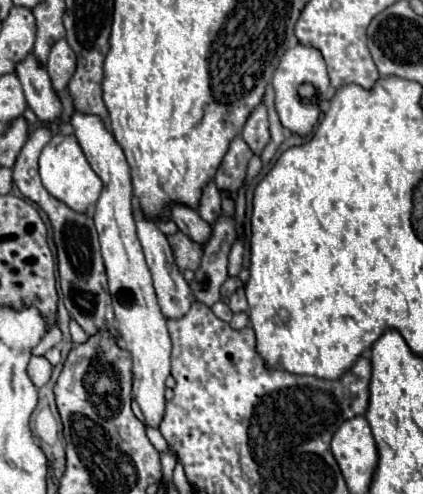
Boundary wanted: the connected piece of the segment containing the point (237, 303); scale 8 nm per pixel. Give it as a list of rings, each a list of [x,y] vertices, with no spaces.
[[[244,289],[234,291],[228,305],[230,305],[232,313],[242,313],[242,311],[246,311],[246,309],[248,309],[248,303],[246,303],[246,297],[244,297]]]

